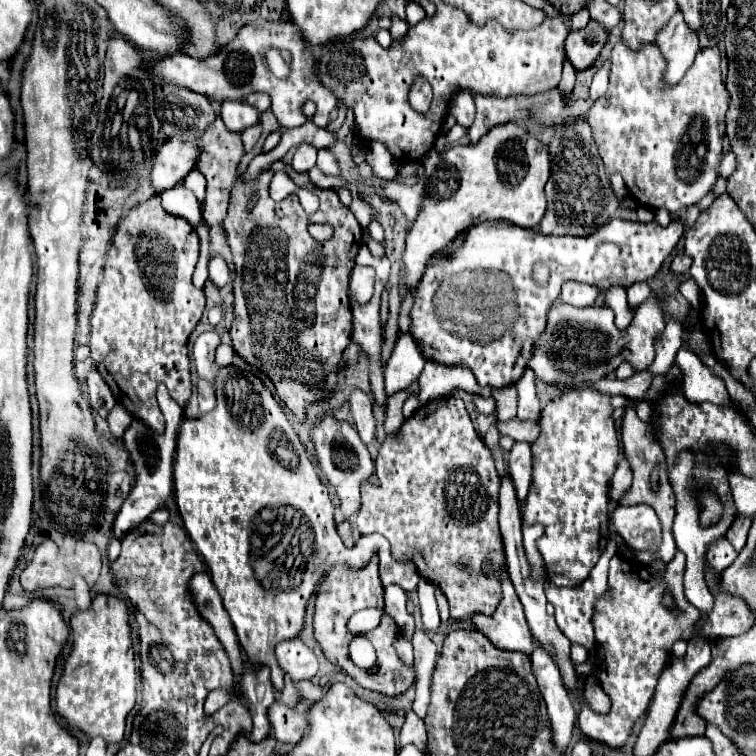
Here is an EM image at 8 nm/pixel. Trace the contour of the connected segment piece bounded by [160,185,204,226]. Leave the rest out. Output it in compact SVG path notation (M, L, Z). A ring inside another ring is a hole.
M178 185L170 190L164 190L160 196L162 196L162 206L166 212L188 218L188 222L192 222L192 226L204 224L202 206L196 200L196 196L190 196L190 190Z

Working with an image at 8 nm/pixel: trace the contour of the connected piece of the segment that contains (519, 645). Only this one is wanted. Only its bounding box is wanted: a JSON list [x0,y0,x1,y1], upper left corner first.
[472,566,537,655]

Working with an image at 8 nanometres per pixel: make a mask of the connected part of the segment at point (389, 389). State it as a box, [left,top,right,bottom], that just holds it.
[384,334,426,396]

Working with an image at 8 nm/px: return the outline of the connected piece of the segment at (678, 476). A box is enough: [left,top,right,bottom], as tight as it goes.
[668,450,736,612]

